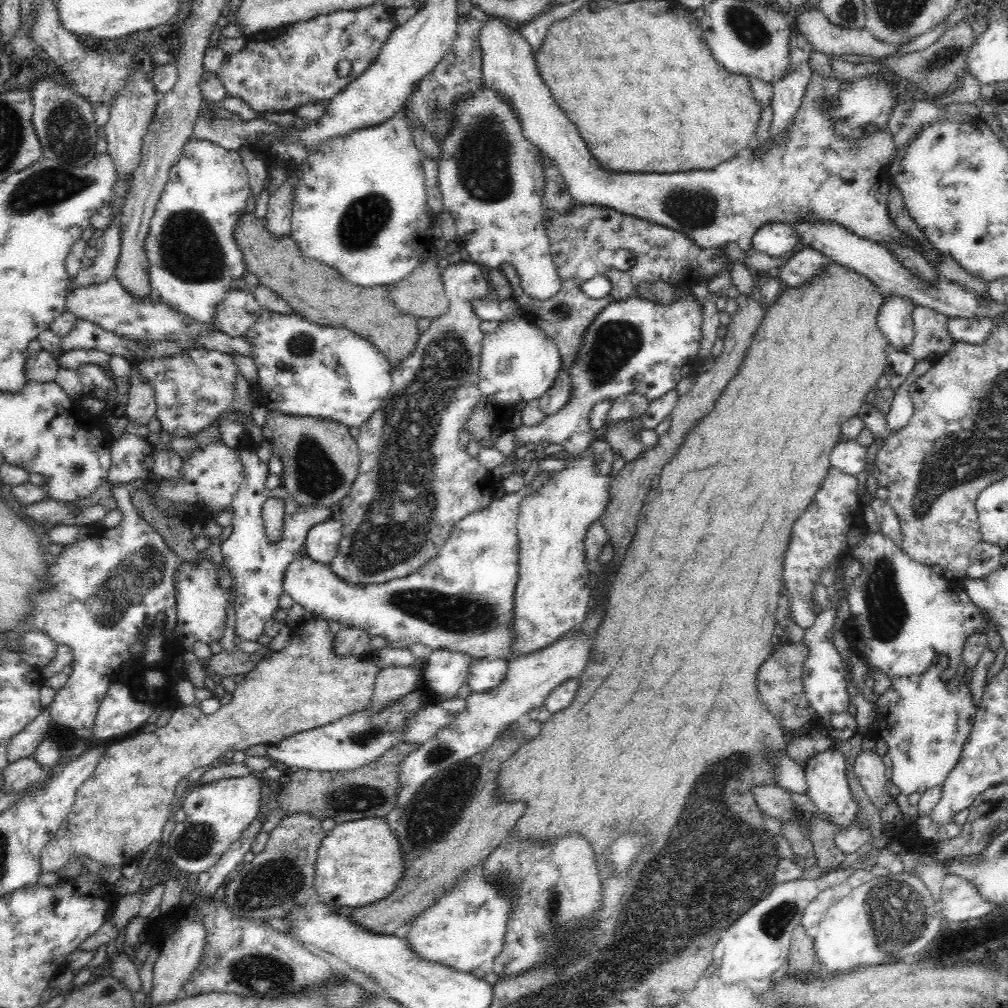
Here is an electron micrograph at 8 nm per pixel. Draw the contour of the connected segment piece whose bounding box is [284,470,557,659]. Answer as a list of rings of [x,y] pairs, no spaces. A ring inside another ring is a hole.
[[[538,471],[536,476],[528,484],[524,485],[520,490],[513,493],[506,493],[504,496],[495,497],[495,499],[486,507],[477,511],[468,513],[462,520],[455,524],[450,536],[440,547],[435,557],[432,557],[424,566],[421,566],[416,572],[404,576],[404,578],[396,578],[386,583],[375,583],[368,585],[356,585],[346,582],[332,572],[329,564],[322,564],[312,560],[309,556],[296,557],[286,569],[284,575],[284,592],[288,593],[294,599],[294,603],[301,604],[310,616],[318,617],[326,622],[338,622],[343,627],[356,627],[371,636],[381,636],[387,640],[393,649],[408,650],[411,645],[422,644],[432,649],[447,649],[454,653],[463,653],[470,657],[494,658],[502,659],[509,657],[509,651],[512,645],[512,637],[510,637],[510,624],[513,620],[513,599],[514,590],[518,581],[518,552],[519,542],[517,535],[517,516],[521,507],[521,502],[525,496],[536,492],[541,486],[544,486],[556,474],[556,471]]]

